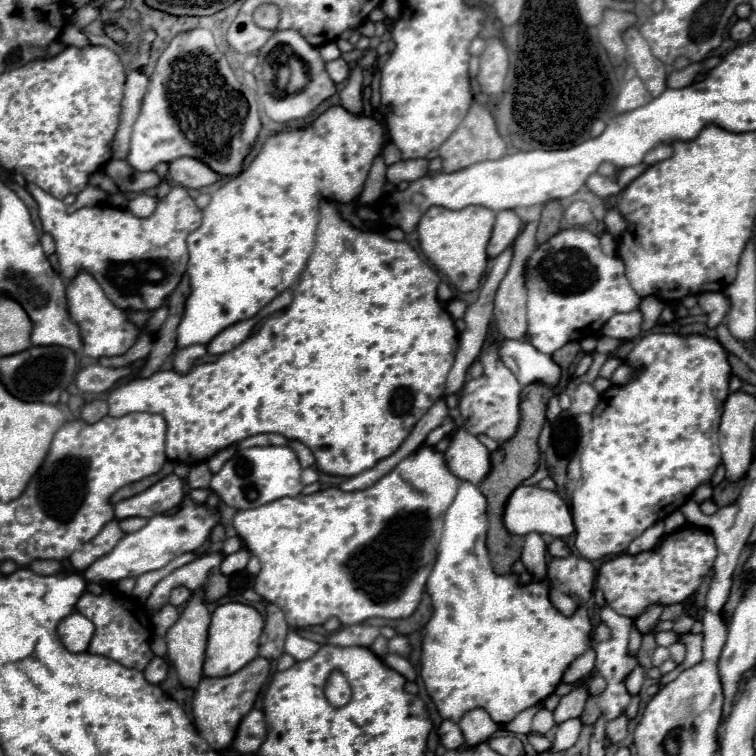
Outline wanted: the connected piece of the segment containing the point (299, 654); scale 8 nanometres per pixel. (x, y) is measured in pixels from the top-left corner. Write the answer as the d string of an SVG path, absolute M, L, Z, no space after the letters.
M288 632L288 636L286 636L286 646L284 646L284 652L286 654L290 654L290 656L294 656L296 660L308 660L312 654L316 654L318 652L318 644L316 642L312 642L312 640L306 640L306 638L302 638L302 636L298 636L296 632Z

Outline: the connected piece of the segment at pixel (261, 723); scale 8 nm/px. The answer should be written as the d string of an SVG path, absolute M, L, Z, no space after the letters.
M252 710L240 722L238 738L234 740L234 748L242 754L252 754L262 746L262 742L266 740L266 734L268 730L266 730L266 720L264 720L262 710Z

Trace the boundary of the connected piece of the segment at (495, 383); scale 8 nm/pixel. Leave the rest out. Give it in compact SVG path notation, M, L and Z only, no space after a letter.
M496 344L488 346L488 350L480 356L480 362L484 366L484 374L478 380L470 380L464 384L462 396L458 400L458 408L460 408L460 416L464 418L464 428L470 434L478 436L479 441L492 452L499 447L498 442L502 444L504 440L510 440L518 432L520 392L525 386L518 384L516 376L502 364Z

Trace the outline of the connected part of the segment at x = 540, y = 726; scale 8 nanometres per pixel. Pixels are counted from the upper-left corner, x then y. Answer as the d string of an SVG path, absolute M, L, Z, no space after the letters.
M540 708L532 720L532 732L538 732L538 734L546 734L550 728L554 726L554 716L550 710L546 708Z

